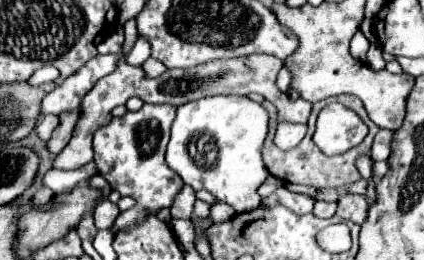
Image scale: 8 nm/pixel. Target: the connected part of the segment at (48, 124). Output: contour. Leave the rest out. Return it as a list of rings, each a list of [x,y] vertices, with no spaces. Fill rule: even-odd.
[[[47,114],[47,116],[43,116],[43,118],[39,120],[35,132],[37,132],[37,136],[39,136],[43,142],[47,142],[47,140],[51,138],[51,132],[53,132],[53,128],[55,128],[57,124],[59,124],[59,118],[57,118],[55,114]]]

